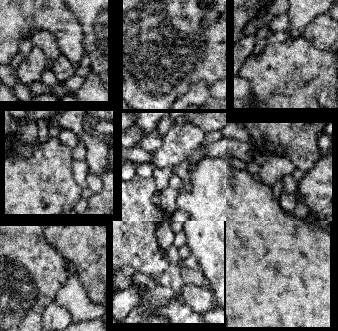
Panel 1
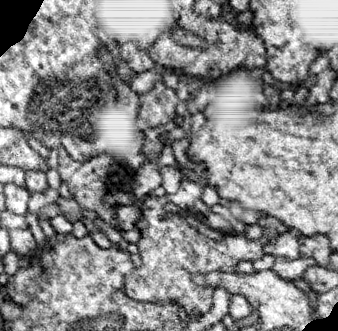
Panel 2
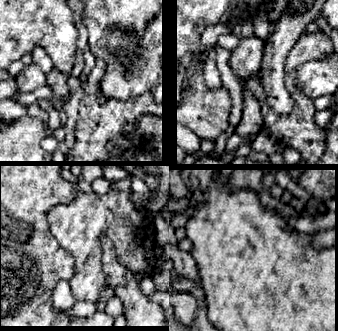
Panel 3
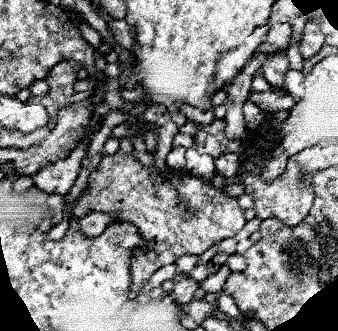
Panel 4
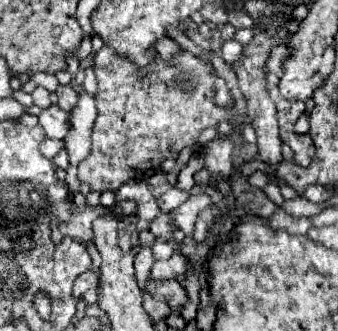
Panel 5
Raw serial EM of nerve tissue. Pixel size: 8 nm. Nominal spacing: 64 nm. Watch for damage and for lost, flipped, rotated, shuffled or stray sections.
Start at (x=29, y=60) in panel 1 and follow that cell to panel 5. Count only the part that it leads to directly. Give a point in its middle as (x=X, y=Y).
(x=41, y=96)

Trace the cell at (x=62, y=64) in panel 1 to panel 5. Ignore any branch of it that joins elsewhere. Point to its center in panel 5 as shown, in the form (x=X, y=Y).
(x=67, y=96)

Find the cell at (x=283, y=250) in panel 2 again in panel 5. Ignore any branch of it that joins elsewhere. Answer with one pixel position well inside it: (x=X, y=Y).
(x=177, y=299)

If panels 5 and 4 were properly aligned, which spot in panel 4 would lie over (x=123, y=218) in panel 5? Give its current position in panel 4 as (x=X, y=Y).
(x=247, y=166)

